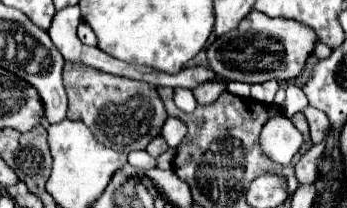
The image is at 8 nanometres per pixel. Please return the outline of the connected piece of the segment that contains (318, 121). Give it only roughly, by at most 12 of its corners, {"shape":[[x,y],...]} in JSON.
{"shape":[[314,107],[302,113],[310,125],[312,143],[324,139],[328,117]]}

